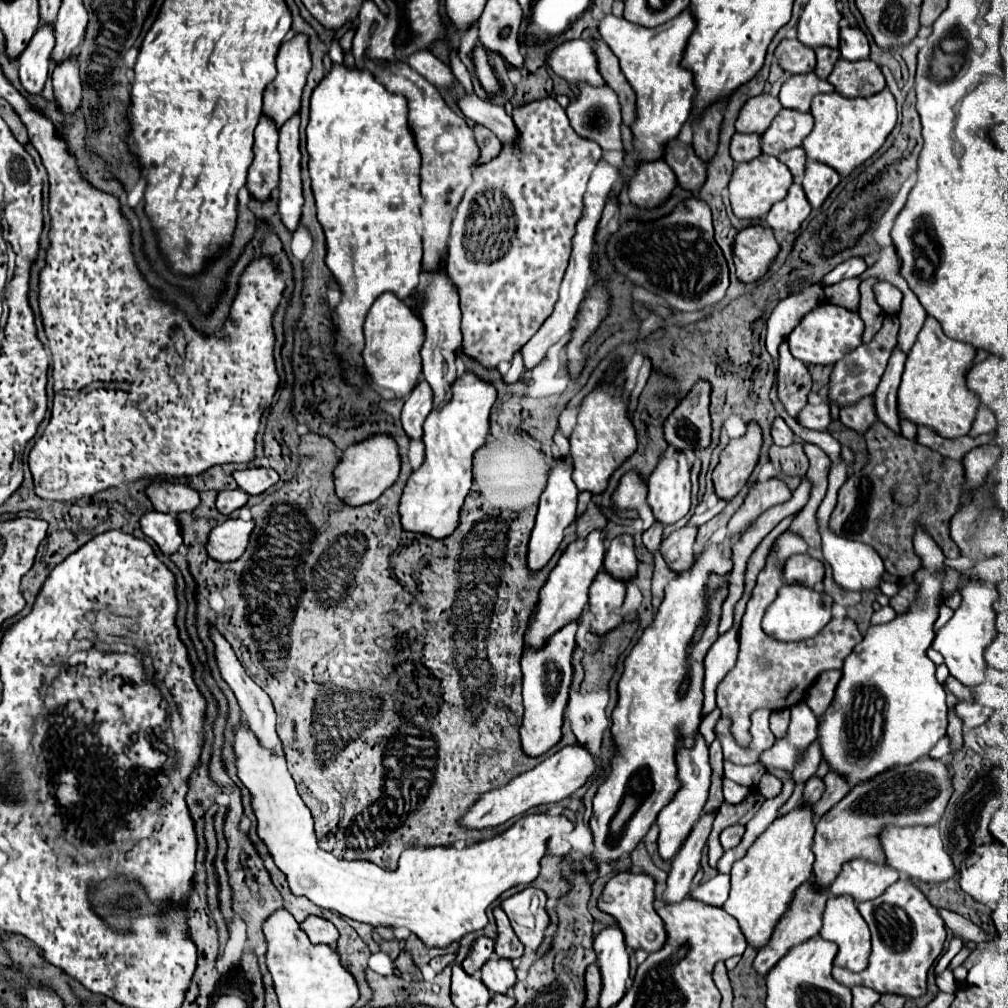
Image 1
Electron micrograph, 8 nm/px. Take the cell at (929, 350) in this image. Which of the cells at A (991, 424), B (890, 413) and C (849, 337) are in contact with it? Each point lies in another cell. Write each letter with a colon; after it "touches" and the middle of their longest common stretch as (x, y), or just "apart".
A: touches (973, 420)
B: touches (898, 388)
C: apart

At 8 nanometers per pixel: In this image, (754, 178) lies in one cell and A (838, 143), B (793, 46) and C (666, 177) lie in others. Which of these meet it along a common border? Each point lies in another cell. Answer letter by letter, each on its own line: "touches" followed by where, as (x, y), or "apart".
A: apart
B: apart
C: apart

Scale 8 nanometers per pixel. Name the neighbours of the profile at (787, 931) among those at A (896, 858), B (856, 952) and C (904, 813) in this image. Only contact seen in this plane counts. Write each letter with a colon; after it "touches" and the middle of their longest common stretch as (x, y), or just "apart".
A: apart
B: touches (821, 914)
C: touches (814, 889)

